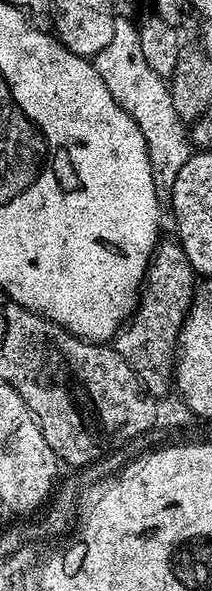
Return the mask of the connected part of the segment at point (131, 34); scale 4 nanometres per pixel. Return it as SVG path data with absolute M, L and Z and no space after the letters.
M117 17L114 36L102 52L96 54L94 65L98 76L106 80L110 96L118 100L120 107L138 124L146 140L148 155L152 161L152 175L160 188L171 187L182 164L190 156L190 134L178 112L174 112L174 100L169 83L142 56L142 44L138 44L138 29L129 19Z

